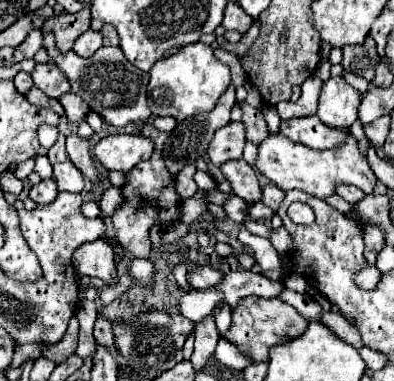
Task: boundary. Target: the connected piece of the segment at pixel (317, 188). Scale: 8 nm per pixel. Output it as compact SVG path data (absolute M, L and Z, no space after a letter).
M270 135L266 137L266 141L262 141L262 145L258 145L258 157L254 165L260 175L264 175L270 183L278 185L282 191L300 189L314 197L334 195L336 183L352 183L364 193L372 193L376 183L376 175L372 173L366 157L358 151L356 139L352 135L344 145L326 151L318 151L302 143L294 143L284 135Z

